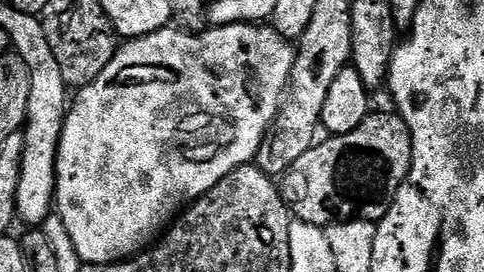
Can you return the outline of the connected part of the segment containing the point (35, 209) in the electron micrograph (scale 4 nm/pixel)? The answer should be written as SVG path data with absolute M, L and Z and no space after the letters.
M20 46L20 57L22 62L26 62L26 66L30 66L30 106L28 107L28 123L26 125L26 131L24 132L24 154L22 156L22 174L20 175L20 181L18 182L18 198L16 199L16 215L19 223L28 225L24 226L40 226L49 216L53 215L54 205L56 202L56 155L58 154L58 146L60 145L60 139L62 138L62 130L64 129L64 118L66 115L65 109L62 107L56 108L56 84L58 85L58 73L56 65L51 62L45 62L45 64L38 64L36 61L36 50L32 46Z

